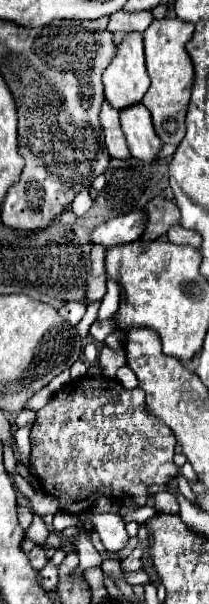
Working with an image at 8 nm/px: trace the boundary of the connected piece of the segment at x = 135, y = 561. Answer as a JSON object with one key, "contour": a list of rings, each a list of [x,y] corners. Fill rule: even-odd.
{"contour":[[[137,545],[137,547],[133,549],[133,555],[129,555],[129,557],[121,563],[123,571],[139,571],[139,569],[141,569],[141,563],[143,563],[141,557],[143,557],[143,547]]]}

